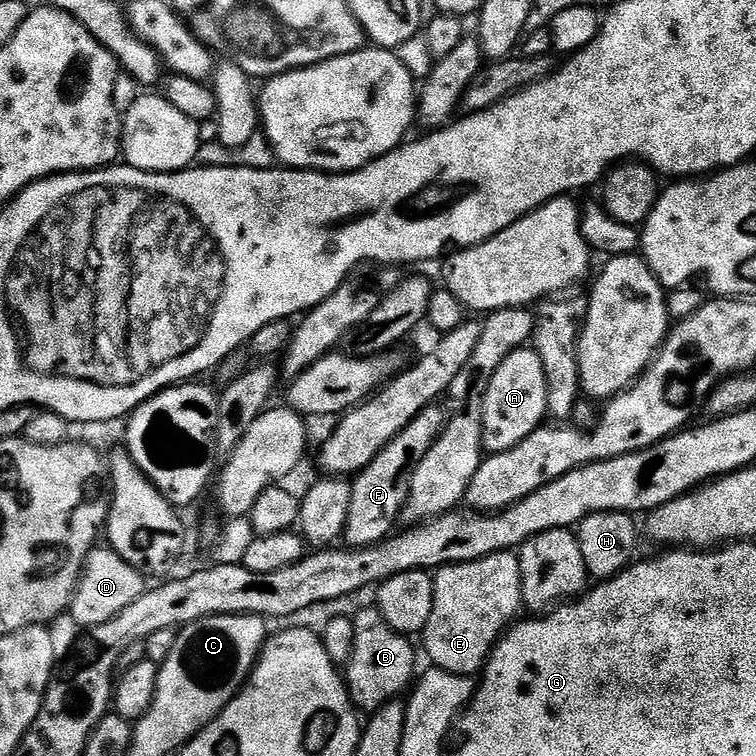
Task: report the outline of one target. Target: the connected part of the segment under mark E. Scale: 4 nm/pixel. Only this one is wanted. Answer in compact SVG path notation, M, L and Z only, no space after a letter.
M515 551L444 565L434 576L434 610L422 633L425 654L435 667L450 674L475 677L500 637L521 615L523 603L522 570Z

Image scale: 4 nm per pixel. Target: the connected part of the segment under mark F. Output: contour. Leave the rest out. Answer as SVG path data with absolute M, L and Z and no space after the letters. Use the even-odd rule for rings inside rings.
M439 403L431 404L426 410L418 414L401 430L395 438L352 480L352 497L350 498L350 518L346 522L346 530L342 537L343 543L349 548L369 548L381 540L387 540L393 535L397 527L396 519L402 516L408 503L410 486L414 478L414 470L430 446L442 434L444 423L448 420L448 413ZM393 527L393 528L392 528Z

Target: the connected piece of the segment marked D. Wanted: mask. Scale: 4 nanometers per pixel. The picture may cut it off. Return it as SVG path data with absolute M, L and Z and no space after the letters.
M110 546L93 547L80 574L80 582L76 586L76 595L72 597L70 616L81 624L81 629L91 630L100 624L108 624L130 602L134 602L146 590L145 577L139 568L126 563Z

